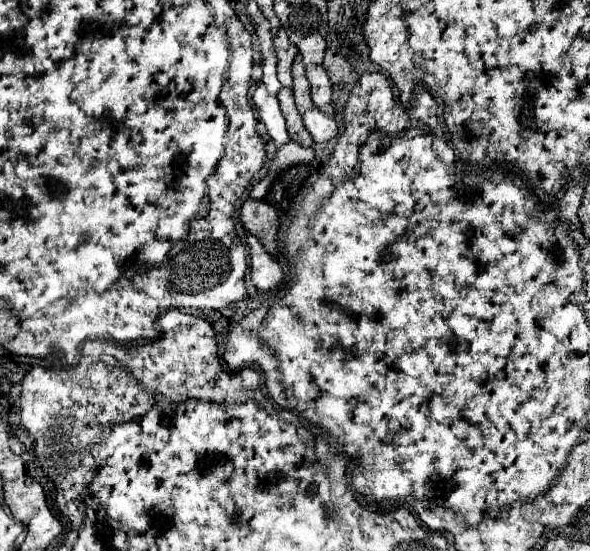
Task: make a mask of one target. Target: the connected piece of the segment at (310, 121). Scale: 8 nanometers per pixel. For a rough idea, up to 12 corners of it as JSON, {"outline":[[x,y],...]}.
{"outline":[[320,109],[304,113],[304,125],[316,143],[336,137],[338,125]]}

